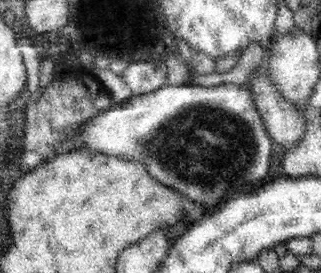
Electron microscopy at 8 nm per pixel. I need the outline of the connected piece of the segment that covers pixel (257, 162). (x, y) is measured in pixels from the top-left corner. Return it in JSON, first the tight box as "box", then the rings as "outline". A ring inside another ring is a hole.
{"box":[63,84,272,205],"outline":[[[185,84],[181,86],[162,87],[160,90],[156,90],[156,92],[150,94],[144,94],[144,96],[136,98],[131,97],[126,101],[117,101],[113,104],[108,113],[100,114],[98,118],[92,118],[87,124],[88,126],[84,126],[84,132],[82,134],[78,135],[77,133],[71,139],[71,142],[65,145],[63,152],[88,147],[92,148],[94,151],[102,151],[106,154],[122,154],[126,158],[138,158],[140,162],[146,163],[147,169],[150,170],[151,174],[154,174],[160,182],[163,182],[166,186],[171,186],[174,190],[179,190],[180,194],[186,196],[188,201],[200,202],[202,205],[214,205],[224,196],[224,192],[228,192],[228,190],[240,190],[240,188],[244,188],[246,184],[260,181],[262,178],[268,176],[268,170],[270,170],[270,158],[272,158],[271,138],[265,130],[258,112],[254,109],[250,92],[240,85],[222,84],[222,86],[202,87]]]}

